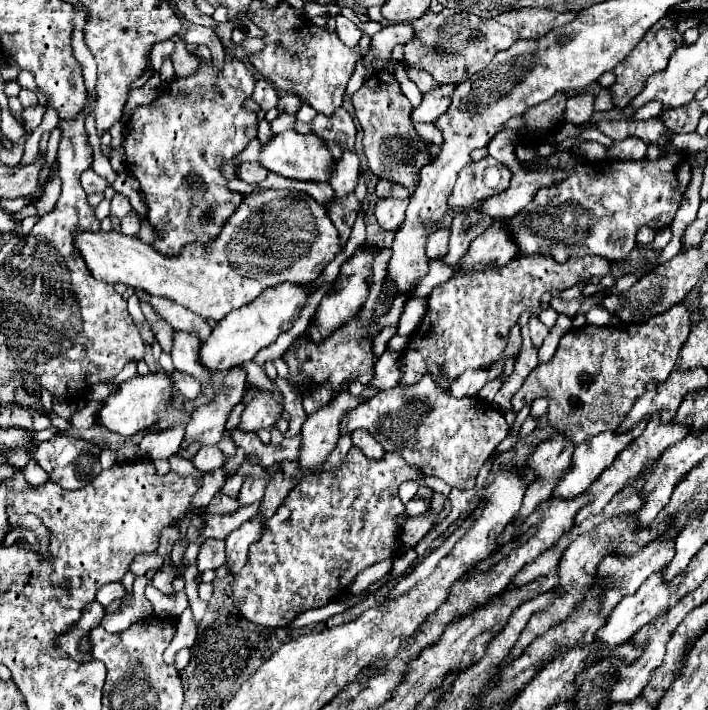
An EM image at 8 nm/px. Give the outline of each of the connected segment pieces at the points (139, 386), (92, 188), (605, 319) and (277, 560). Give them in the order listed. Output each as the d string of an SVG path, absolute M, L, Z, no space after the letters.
M163 372L157 374L147 374L147 376L135 376L127 382L123 382L115 394L111 394L101 410L95 414L95 424L123 434L123 436L131 436L135 432L147 430L151 424L155 424L159 420L159 414L169 406L171 400L171 390L173 390L173 382L169 376L165 376Z
M91 168L89 170L85 170L83 174L81 174L81 186L83 186L83 190L87 192L87 194L91 194L91 192L105 192L105 188L109 186L109 182L103 178L103 176L99 176L99 174L95 174Z
M595 306L593 310L589 310L589 312L585 314L585 322L587 322L587 324L595 324L595 326L605 326L605 324L609 324L609 318L611 318L611 314L609 314L603 306Z
M351 448L341 468L333 474L321 470L319 474L307 474L277 508L277 512L265 520L263 536L249 546L245 568L231 580L233 600L239 612L253 624L265 628L285 628L301 612L325 606L343 596L355 576L385 558L393 558L399 550L399 524L397 516L405 512L397 490L405 480L425 478L421 470L413 470L399 454L385 452L379 460L369 460L359 448Z

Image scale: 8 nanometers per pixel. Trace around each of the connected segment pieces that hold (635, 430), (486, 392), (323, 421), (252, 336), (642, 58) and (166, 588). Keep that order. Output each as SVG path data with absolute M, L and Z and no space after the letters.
M645 416L641 422L637 422L631 430L617 434L617 432L605 432L597 434L597 438L589 438L589 442L581 442L581 446L575 448L573 454L573 470L565 474L565 478L559 482L553 496L559 498L575 498L577 494L583 494L587 486L617 458L617 454L633 442L633 438L641 436L641 430L645 430L649 416Z
M495 378L495 380L491 380L489 384L485 384L483 386L483 390L479 392L479 398L481 400L485 400L485 402L491 402L493 398L495 398L495 394L499 392L499 388L503 386L503 380L501 378Z
M341 392L335 396L327 406L319 408L315 412L315 418L305 420L305 436L301 442L301 454L299 454L299 464L309 468L309 466L321 466L331 450L335 448L339 440L339 424L341 418L349 410L353 410L357 404L365 402L363 398L355 398L349 392Z
M281 284L273 290L265 290L265 294L261 294L251 304L229 312L221 322L217 322L217 326L211 330L209 338L201 342L201 348L199 348L201 364L211 374L215 374L215 372L227 372L233 366L253 360L253 356L261 348L273 344L281 332L287 332L293 326L301 308L305 306L307 298L309 298L309 294L303 286Z
M675 26L669 28L659 28L657 32L647 32L647 36L633 48L633 52L619 64L613 68L615 72L615 82L609 86L611 96L613 96L614 103L618 107L625 107L631 101L629 97L630 92L641 92L647 78L655 72L663 70L669 61L671 52L677 50L677 46L683 44L683 34L677 32Z
M165 564L163 568L157 570L154 578L152 579L152 585L157 588L157 590L161 590L163 594L167 594L167 596L173 596L175 594L175 590L173 590L173 586L171 586L171 582L181 574L183 570L179 570L179 568L175 568L173 564Z

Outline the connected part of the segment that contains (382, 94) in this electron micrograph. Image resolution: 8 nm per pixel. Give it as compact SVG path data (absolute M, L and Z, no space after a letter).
M379 72L377 76L365 80L365 84L351 96L351 100L355 116L363 128L363 150L369 162L369 170L379 180L405 186L409 194L413 194L413 190L417 188L421 166L433 162L433 156L427 150L429 142L425 140L423 150L423 140L417 136L413 124L409 122L411 102L407 100L407 96L403 96L395 76L389 72Z

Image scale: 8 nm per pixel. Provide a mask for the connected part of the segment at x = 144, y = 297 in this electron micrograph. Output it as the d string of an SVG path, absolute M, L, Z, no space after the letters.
M143 292L143 294L139 296L139 300L141 300L141 312L143 312L149 328L153 330L157 342L161 344L163 352L169 352L169 350L171 350L171 348L169 348L169 346L171 346L171 334L173 334L171 324L167 324L165 320L161 320L161 318L155 314L155 310L153 310L151 304L149 304L149 294Z

